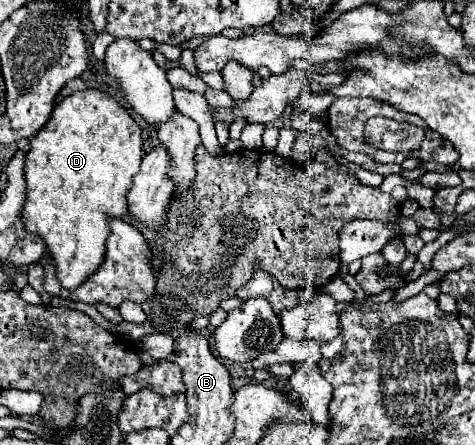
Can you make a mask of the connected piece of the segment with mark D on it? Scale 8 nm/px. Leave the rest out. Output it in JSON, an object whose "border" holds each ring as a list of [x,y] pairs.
{"border":[[[86,88],[74,92],[54,106],[46,126],[30,138],[30,152],[26,156],[26,204],[24,204],[24,226],[32,234],[40,234],[46,242],[48,252],[54,256],[58,268],[58,280],[64,288],[76,288],[86,280],[102,262],[104,244],[110,234],[108,216],[122,218],[126,212],[126,194],[132,186],[134,174],[142,162],[142,130],[130,118],[128,110],[120,106],[110,94]]]}

